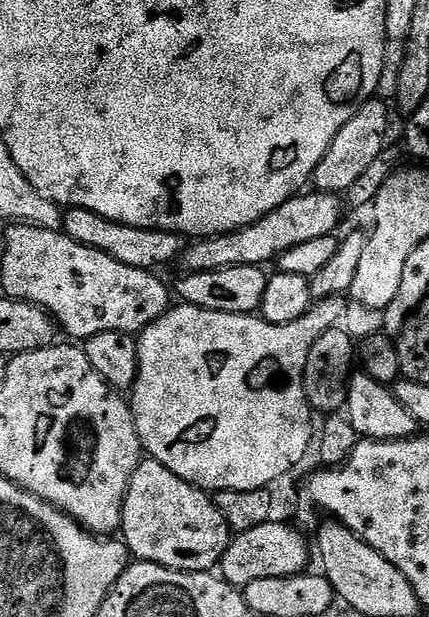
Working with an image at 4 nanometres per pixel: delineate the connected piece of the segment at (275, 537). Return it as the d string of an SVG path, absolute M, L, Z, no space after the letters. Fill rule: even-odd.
M278 520L257 524L257 528L249 528L249 532L234 535L231 545L223 553L221 577L230 586L242 588L253 584L253 580L265 580L269 576L284 578L302 574L308 569L307 550L309 554L308 539L307 542L303 539L301 531Z

